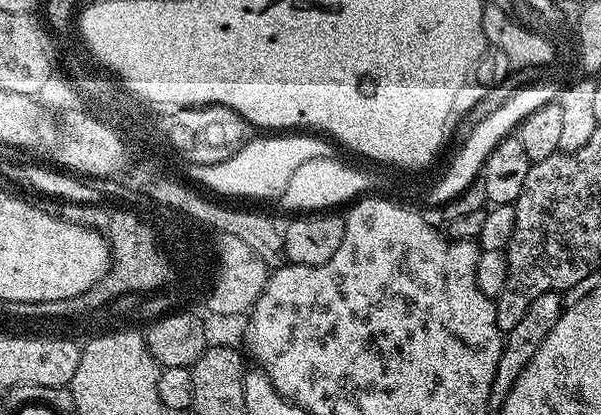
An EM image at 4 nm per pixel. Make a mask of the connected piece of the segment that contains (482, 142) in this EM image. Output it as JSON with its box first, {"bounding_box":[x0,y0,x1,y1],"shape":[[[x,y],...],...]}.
{"bounding_box":[429,83,558,207],"shape":[[[548,83],[532,85],[511,95],[511,99],[507,99],[507,103],[503,103],[503,107],[499,107],[499,111],[494,111],[488,119],[483,119],[483,123],[479,123],[479,127],[475,127],[475,131],[471,131],[471,139],[467,139],[467,143],[463,143],[456,150],[457,154],[454,155],[449,170],[442,175],[441,182],[429,193],[430,203],[437,207],[444,206],[445,202],[450,201],[455,195],[459,195],[468,185],[474,184],[478,180],[487,155],[491,155],[491,151],[495,151],[497,144],[504,137],[510,136],[521,121],[527,119],[527,115],[531,115],[531,111],[539,111],[539,107],[558,100],[558,97],[558,86],[548,85]]]}

